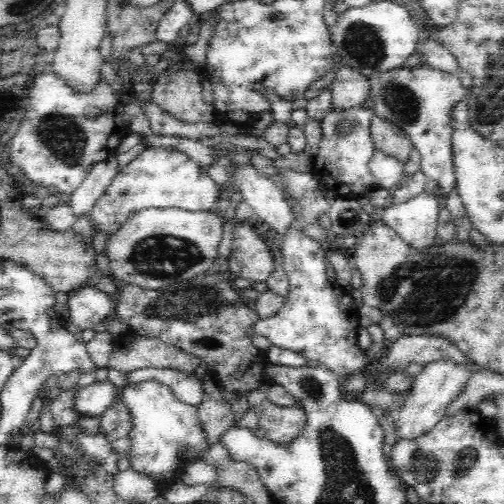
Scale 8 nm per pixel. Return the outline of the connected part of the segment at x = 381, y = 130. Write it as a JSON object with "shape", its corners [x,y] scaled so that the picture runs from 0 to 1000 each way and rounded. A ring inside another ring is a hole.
{"shape":[[[742,228],[734,258],[746,300],[778,310],[798,319],[798,325],[810,317],[821,288],[796,254],[774,238]]]}

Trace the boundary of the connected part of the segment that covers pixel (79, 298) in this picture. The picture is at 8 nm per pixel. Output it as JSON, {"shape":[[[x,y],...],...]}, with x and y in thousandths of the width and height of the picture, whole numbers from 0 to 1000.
{"shape":[[[167,567],[135,587],[135,637],[163,657],[194,653],[224,607],[224,593],[214,581],[202,573]]]}

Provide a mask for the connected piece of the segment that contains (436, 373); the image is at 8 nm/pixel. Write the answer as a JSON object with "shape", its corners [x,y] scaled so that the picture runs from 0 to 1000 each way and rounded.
{"shape":[[[893,712],[867,714],[847,722],[823,750],[812,778],[804,782],[802,802],[794,810],[792,829],[786,837],[786,855],[794,865],[788,873],[821,873],[835,861],[857,853],[861,843],[887,819],[889,802],[925,770],[929,750],[940,730],[937,720],[921,724]]]}

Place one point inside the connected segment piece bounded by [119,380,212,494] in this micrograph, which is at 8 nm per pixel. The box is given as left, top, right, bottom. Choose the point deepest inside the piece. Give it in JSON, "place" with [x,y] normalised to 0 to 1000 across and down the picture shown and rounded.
{"place":[321,845]}

